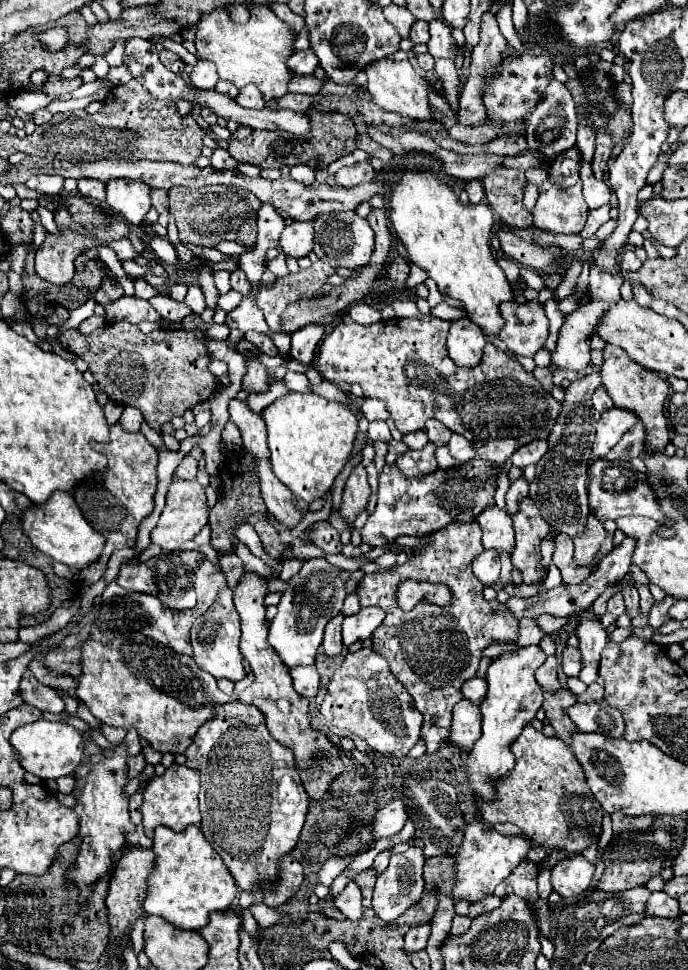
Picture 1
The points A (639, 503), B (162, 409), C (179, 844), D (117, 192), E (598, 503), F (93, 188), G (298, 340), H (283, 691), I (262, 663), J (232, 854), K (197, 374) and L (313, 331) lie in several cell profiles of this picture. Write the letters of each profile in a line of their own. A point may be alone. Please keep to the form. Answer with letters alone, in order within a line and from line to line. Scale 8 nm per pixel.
A E
B K
C
D
F
G L
H I
J

